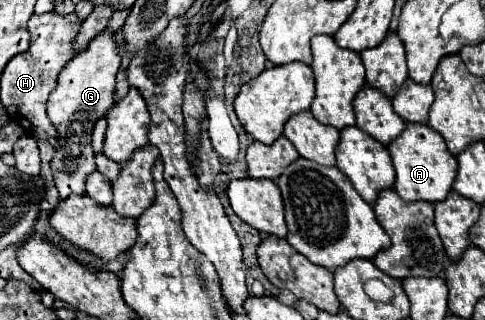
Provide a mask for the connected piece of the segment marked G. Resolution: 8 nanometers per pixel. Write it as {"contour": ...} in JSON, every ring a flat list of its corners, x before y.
{"contour":[[101,32,87,46,85,52,77,54,67,66,59,72,57,88,51,92,47,100,47,116,57,128,57,148,51,160,51,172,55,186,61,198,71,194,85,194,85,178,95,172,95,152,91,148,91,132,97,118,105,116,113,106,113,90,115,76,121,64,121,56,117,52,117,44,111,34]]}

